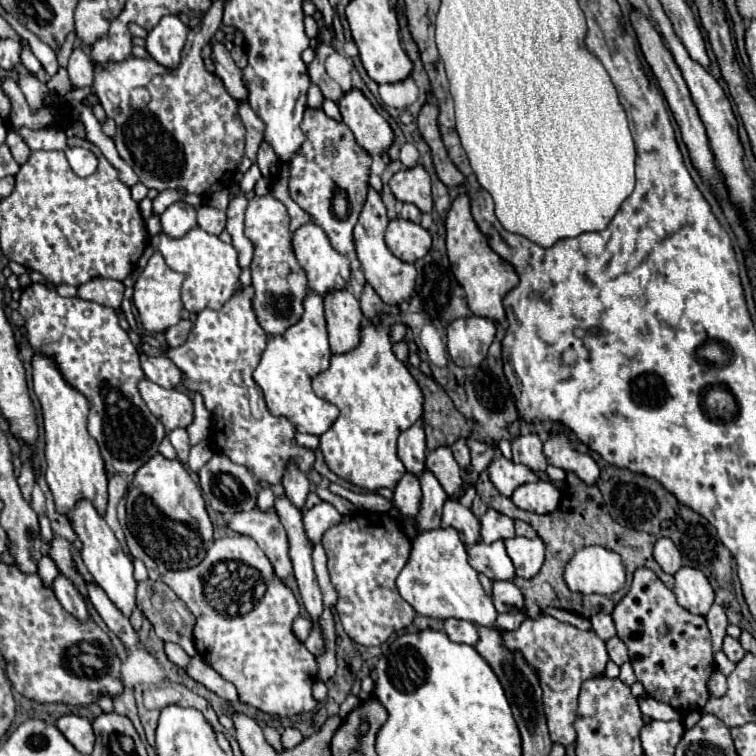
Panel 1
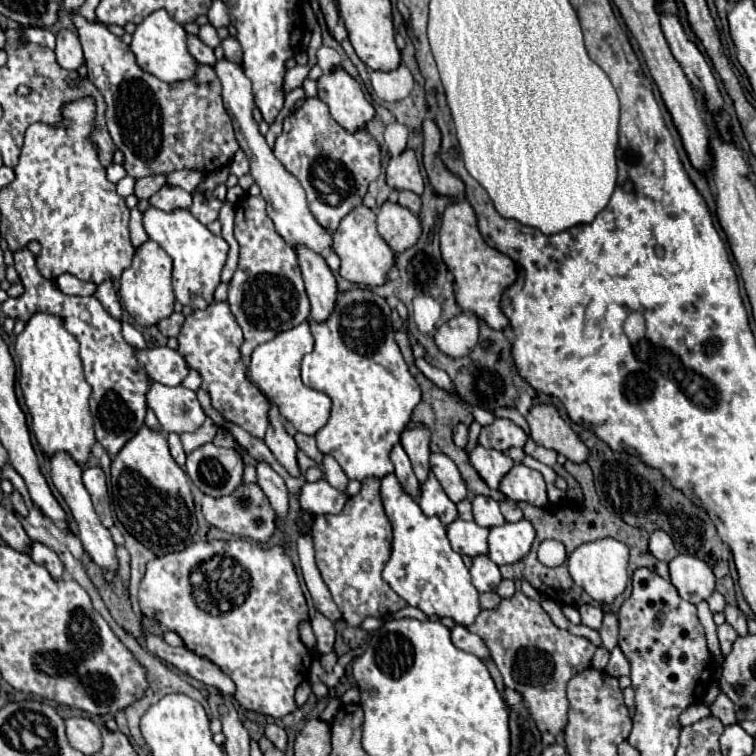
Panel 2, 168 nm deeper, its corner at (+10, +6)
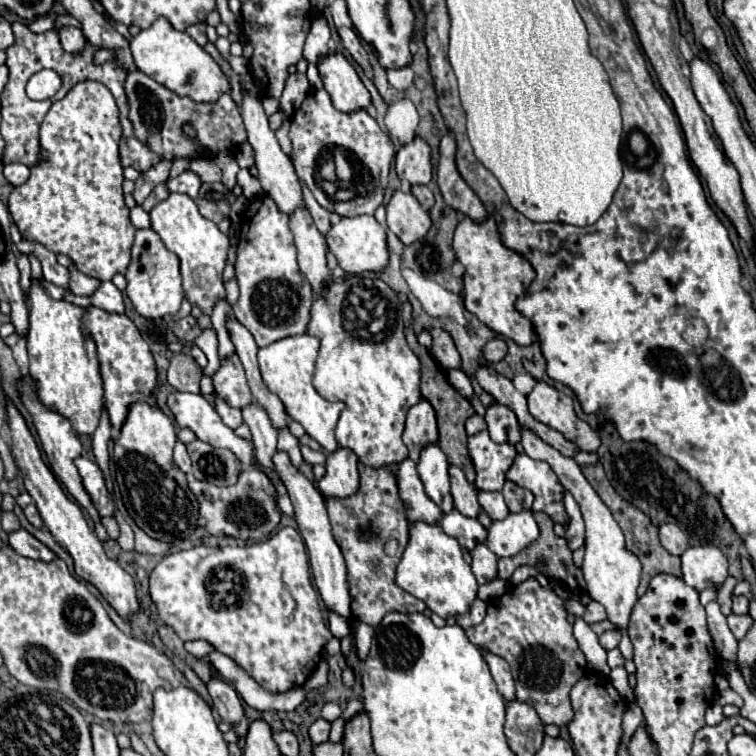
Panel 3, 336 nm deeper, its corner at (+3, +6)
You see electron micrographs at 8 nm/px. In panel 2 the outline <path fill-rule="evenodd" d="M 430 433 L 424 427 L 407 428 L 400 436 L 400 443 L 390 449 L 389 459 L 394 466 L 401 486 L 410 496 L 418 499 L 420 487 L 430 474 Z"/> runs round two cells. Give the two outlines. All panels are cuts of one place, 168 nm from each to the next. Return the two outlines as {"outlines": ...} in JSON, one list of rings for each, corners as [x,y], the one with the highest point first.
{"outlines":[[[[424,427],[407,428],[400,436],[400,444],[409,456],[414,476],[417,477],[419,487],[427,481],[430,474],[429,457],[431,450],[430,433]]],[[[400,443],[394,444],[390,449],[389,459],[394,466],[394,476],[397,476],[401,486],[405,488],[405,492],[418,499],[420,493],[418,480],[414,476],[410,458]]]]}

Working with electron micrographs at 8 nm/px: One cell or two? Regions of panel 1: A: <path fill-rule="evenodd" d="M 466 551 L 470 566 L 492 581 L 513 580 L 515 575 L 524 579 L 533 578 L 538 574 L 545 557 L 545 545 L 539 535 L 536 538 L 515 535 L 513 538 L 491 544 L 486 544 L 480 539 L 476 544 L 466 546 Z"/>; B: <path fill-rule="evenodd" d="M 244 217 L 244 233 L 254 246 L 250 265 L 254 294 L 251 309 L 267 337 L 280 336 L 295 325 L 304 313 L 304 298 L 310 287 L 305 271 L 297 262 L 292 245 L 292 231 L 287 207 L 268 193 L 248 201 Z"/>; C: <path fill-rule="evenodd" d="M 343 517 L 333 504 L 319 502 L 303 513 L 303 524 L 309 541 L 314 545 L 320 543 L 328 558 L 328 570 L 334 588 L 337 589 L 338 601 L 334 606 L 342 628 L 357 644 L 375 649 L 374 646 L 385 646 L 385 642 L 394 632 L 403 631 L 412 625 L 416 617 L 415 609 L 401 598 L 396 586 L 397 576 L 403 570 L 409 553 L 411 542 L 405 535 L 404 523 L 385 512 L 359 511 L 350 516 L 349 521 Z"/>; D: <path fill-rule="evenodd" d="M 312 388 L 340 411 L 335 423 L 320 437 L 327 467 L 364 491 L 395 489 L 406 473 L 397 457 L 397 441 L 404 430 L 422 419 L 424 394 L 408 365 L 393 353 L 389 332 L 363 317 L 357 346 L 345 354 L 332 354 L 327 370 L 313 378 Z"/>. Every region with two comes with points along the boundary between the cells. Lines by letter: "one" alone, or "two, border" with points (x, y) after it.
A: two, border (504, 541), (506, 555), (512, 561), (515, 574)
B: one
C: two, border (342, 521), (329, 527), (320, 537), (320, 542)
D: one

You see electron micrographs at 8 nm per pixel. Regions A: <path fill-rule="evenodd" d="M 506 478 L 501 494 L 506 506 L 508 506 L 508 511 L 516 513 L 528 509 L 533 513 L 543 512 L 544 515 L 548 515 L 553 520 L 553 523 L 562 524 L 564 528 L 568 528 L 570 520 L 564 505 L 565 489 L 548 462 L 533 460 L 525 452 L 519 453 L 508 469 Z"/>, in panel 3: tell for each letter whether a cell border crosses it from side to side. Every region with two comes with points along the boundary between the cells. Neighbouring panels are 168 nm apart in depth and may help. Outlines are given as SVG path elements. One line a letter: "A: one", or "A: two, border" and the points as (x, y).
A: two, border (507, 480), (510, 479), (525, 487), (533, 495), (531, 509)

